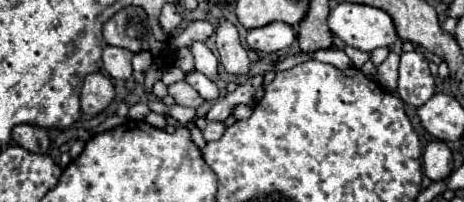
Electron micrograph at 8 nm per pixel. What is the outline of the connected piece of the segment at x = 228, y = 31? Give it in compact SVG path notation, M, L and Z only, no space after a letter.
M220 20L216 26L216 48L220 52L220 64L226 68L226 72L236 76L248 74L248 54L242 48L240 36L236 26L230 20Z

